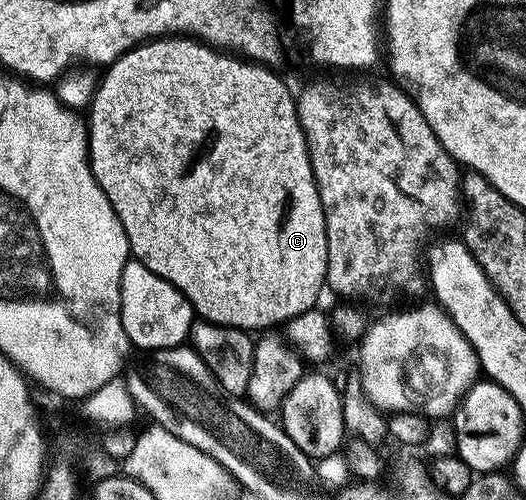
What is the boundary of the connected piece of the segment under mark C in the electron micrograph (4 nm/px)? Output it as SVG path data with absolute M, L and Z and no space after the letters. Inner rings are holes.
M153 38L148 42L140 44L137 48L132 48L130 52L124 52L120 58L114 60L112 64L104 69L105 77L101 80L101 85L97 88L97 93L91 96L91 106L93 109L87 115L87 159L91 170L95 174L95 182L107 194L107 202L115 210L119 222L123 222L123 230L127 234L129 251L132 259L137 260L147 270L152 270L154 274L159 274L159 278L167 278L171 286L175 286L182 294L193 303L193 311L200 319L210 320L212 324L222 324L228 328L243 328L254 330L253 328L267 328L271 324L282 325L294 319L299 314L306 312L308 308L314 307L321 296L321 288L326 287L325 275L327 274L327 226L325 225L325 215L323 214L323 202L319 202L319 190L317 183L313 180L313 171L309 162L309 151L305 146L305 132L299 126L297 118L297 105L294 93L289 93L289 88L280 80L278 73L272 68L266 68L263 64L254 64L244 58L238 58L233 54L222 54L218 49L193 38Z

